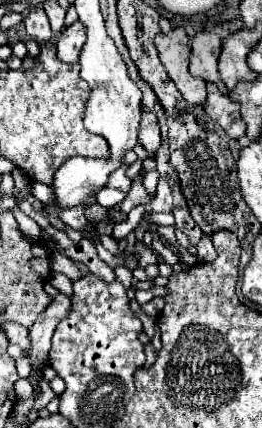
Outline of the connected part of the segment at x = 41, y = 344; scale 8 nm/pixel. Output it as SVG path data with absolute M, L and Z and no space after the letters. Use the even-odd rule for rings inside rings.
M59 293L57 297L51 299L49 307L43 311L43 315L39 315L35 319L35 323L29 329L31 347L29 347L27 355L31 359L31 373L27 379L33 385L33 391L39 389L39 381L43 379L43 367L47 365L47 353L51 349L53 331L55 331L59 319L63 319L63 315L67 315L67 307L71 307L71 297L65 297L63 293Z

